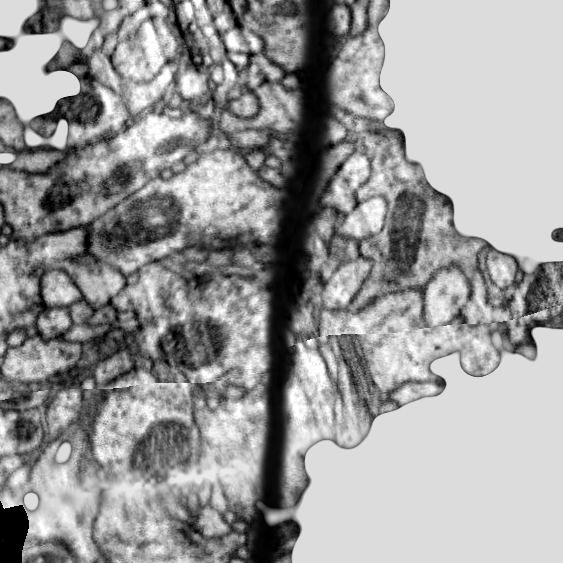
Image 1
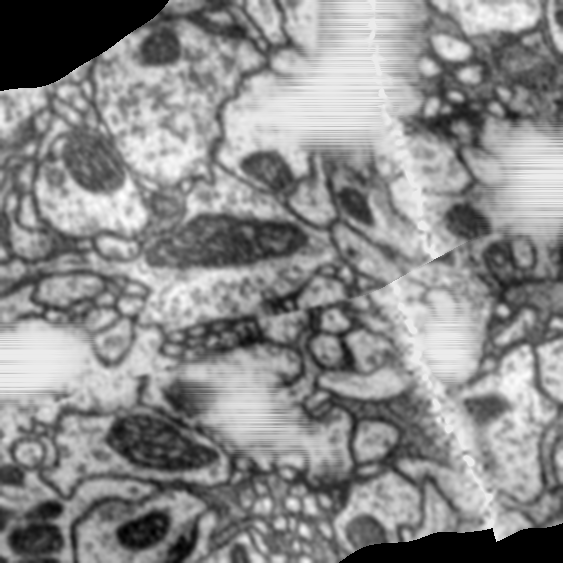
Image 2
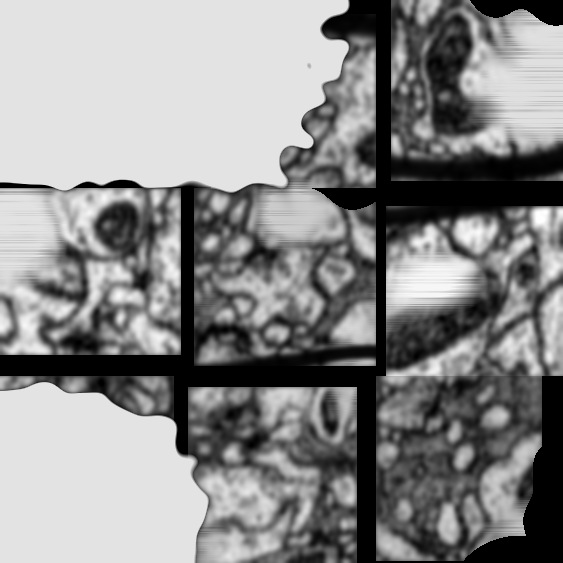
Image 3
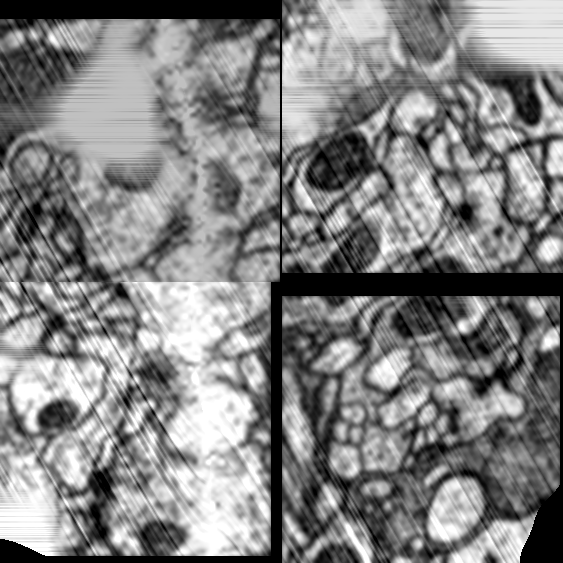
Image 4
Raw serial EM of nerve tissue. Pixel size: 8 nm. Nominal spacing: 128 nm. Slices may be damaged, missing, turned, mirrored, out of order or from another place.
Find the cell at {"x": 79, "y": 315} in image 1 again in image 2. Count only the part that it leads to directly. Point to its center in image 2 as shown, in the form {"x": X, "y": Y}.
{"x": 130, "y": 306}

